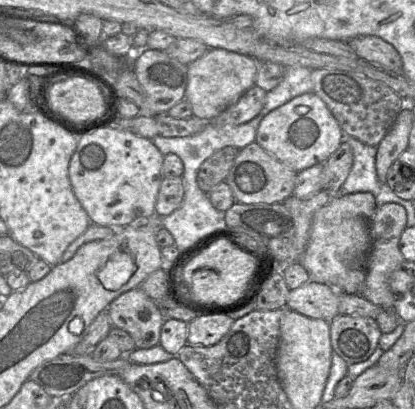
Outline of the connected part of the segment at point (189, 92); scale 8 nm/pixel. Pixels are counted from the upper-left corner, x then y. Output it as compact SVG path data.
M209 48L208 51L188 65L185 99L190 103L193 116L211 120L255 85L258 61L248 55L225 49Z

